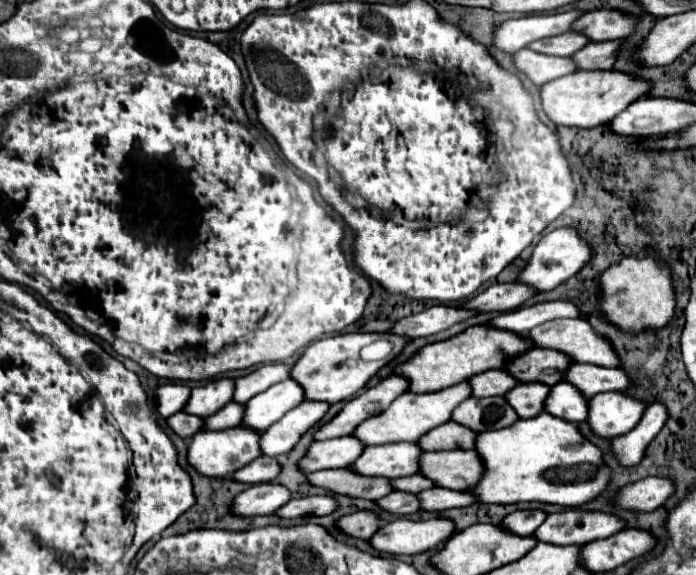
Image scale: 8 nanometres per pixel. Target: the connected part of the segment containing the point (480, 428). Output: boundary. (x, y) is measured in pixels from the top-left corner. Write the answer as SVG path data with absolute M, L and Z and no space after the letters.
M490 396L464 400L452 412L452 420L472 428L474 432L486 432L512 426L518 420L518 416L514 414L514 408L510 408L504 396Z

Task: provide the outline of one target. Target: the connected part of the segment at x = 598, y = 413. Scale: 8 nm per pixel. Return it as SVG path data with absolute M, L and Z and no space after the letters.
M604 392L590 400L588 422L594 434L602 438L616 438L630 432L642 420L648 404L624 392Z

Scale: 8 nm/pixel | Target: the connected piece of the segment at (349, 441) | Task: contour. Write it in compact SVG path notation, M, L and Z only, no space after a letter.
M352 434L324 442L314 442L308 454L302 458L300 468L306 474L324 468L348 468L350 464L354 464L354 460L358 460L364 448L366 446Z

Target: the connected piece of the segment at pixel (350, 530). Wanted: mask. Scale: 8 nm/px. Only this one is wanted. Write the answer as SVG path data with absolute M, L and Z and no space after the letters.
M358 510L338 520L338 528L354 538L370 538L380 528L380 516L370 510Z

